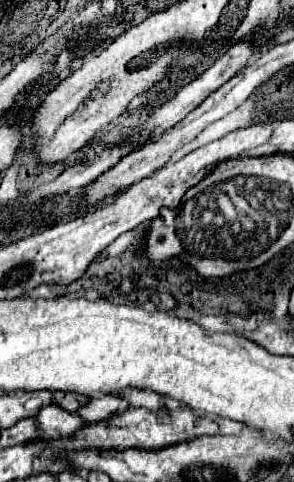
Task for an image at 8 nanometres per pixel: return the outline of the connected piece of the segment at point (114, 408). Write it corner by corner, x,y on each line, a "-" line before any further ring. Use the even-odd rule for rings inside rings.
106,394
106,396
94,396
94,398
90,398
88,404
78,408
78,416
84,422
92,424
92,422
102,422
108,416
122,414
126,408
128,408
126,400
122,400
118,396
112,396
112,394

